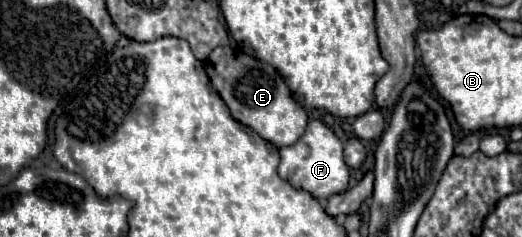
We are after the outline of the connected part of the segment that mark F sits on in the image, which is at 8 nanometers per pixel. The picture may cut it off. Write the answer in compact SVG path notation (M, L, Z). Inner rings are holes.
M310 120L304 136L296 144L282 148L280 150L280 158L282 160L280 160L280 166L278 166L278 174L284 180L288 180L290 184L294 184L296 188L308 190L318 200L326 200L328 196L338 194L338 192L344 192L348 188L350 168L344 162L342 142L320 120Z

